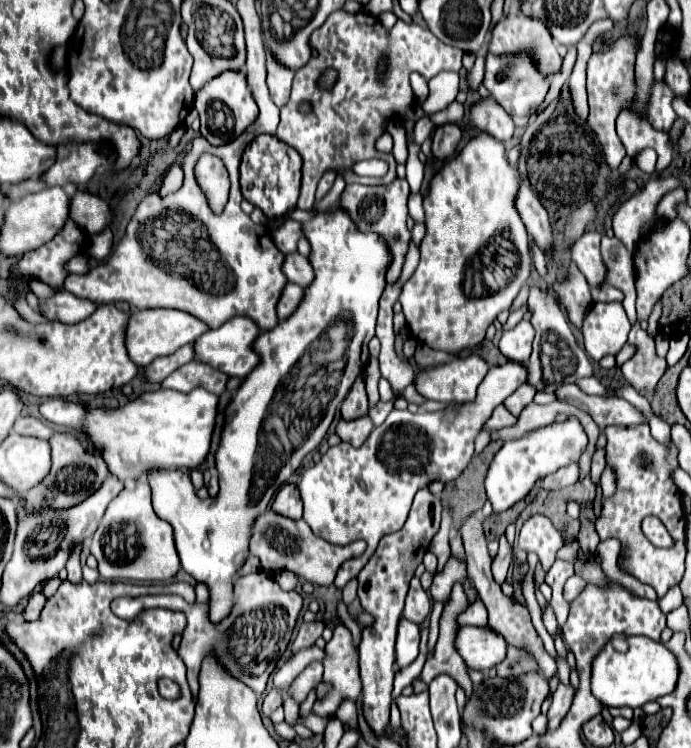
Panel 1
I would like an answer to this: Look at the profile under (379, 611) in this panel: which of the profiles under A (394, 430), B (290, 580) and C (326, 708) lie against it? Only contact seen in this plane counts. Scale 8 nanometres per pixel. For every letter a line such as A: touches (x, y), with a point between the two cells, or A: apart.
A: touches (392, 531)
B: apart
C: touches (359, 672)

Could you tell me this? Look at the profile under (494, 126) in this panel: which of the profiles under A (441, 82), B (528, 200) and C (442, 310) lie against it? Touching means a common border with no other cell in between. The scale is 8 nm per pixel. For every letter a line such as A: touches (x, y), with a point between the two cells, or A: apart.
A: apart
B: apart
C: touches (492, 135)

